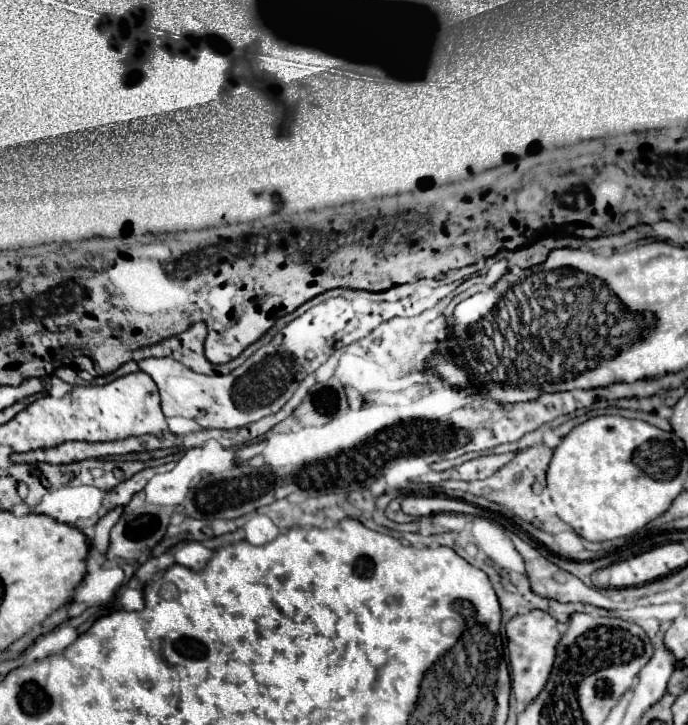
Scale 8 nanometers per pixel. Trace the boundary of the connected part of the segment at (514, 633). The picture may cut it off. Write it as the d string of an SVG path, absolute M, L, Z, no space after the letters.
M529 611L527 615L513 617L505 627L511 663L511 687L519 703L529 705L545 689L545 683L549 681L557 657L557 643L561 641L561 631L557 625L557 619L545 611Z

